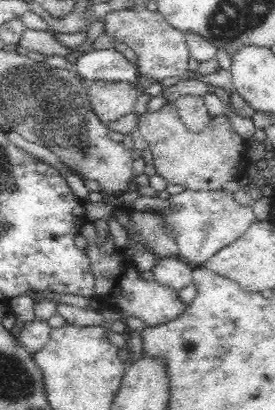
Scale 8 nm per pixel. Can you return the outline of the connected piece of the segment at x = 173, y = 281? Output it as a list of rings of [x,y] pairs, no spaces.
[[[178,256],[158,258],[152,269],[153,282],[178,293],[192,283],[192,270],[193,267]]]

